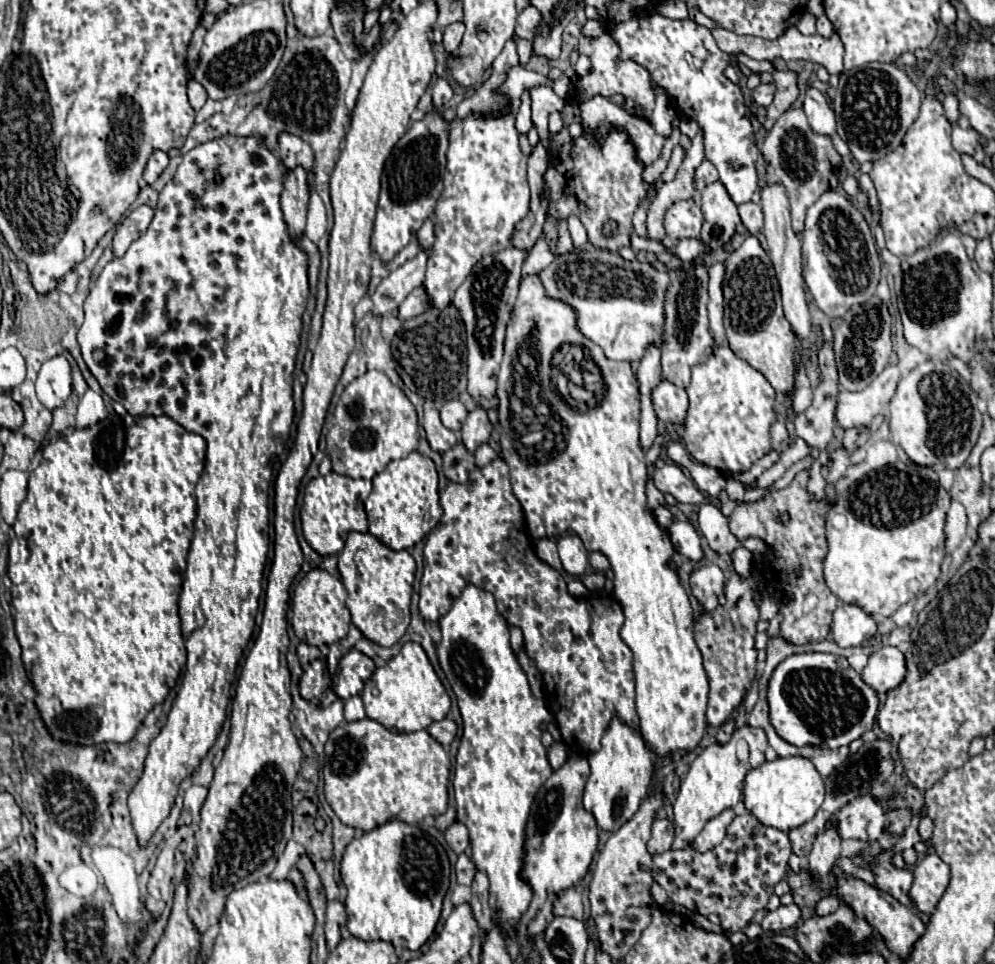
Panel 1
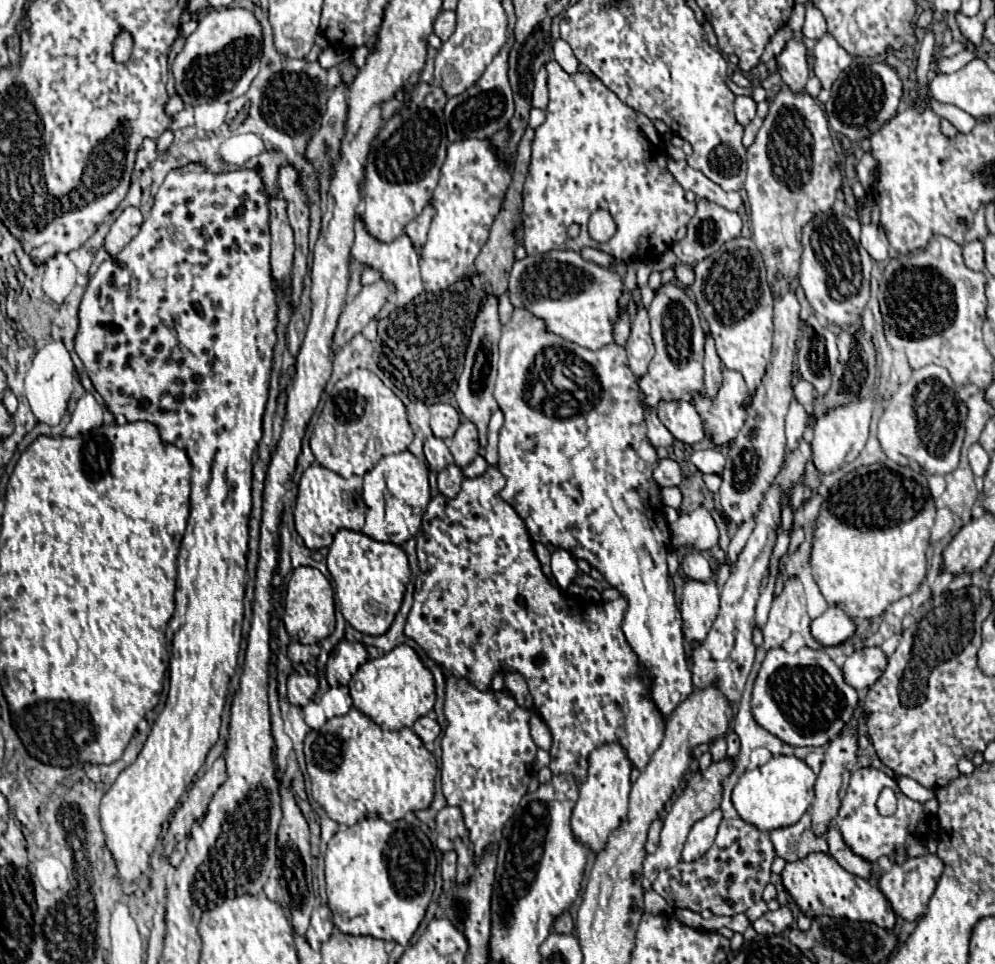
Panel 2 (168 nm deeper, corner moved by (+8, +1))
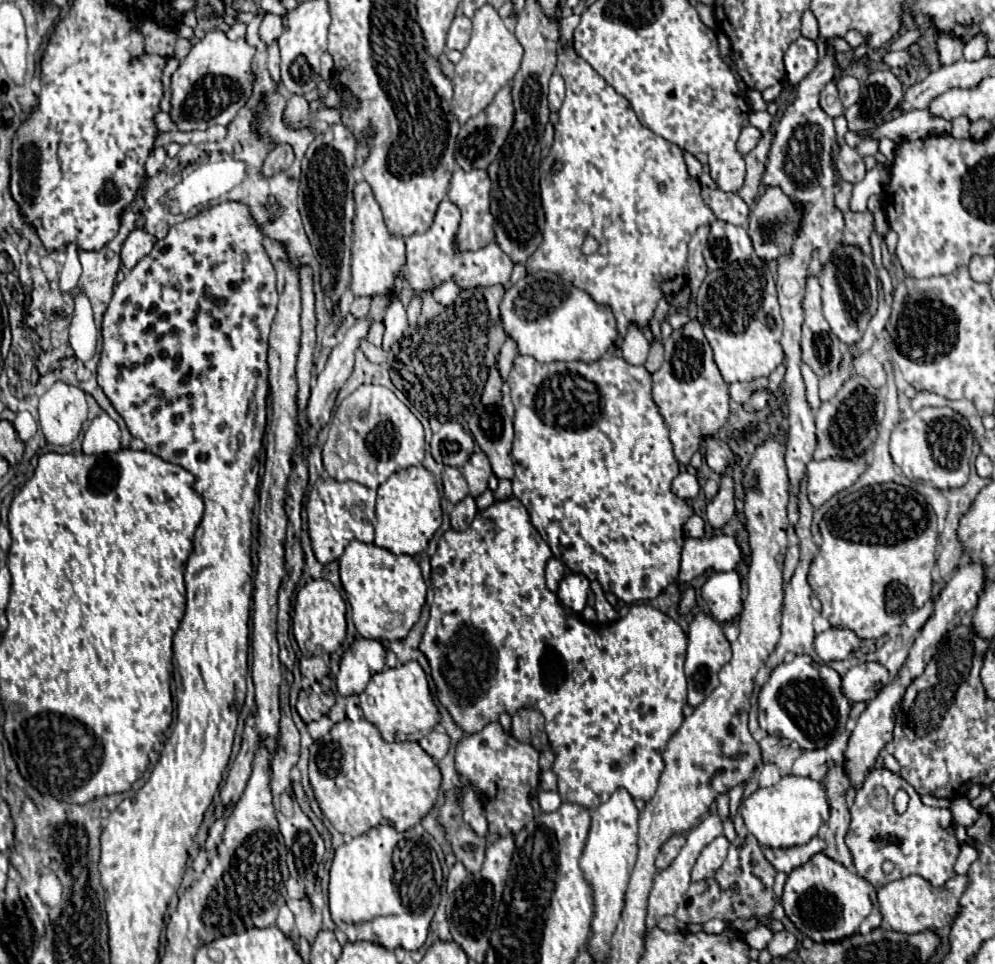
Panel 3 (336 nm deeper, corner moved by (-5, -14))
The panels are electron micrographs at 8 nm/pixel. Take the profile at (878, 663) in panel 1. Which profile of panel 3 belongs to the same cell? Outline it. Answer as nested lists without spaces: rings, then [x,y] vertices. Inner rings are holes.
[[[879,662],[857,664],[843,676],[843,692],[853,702],[869,702],[891,682],[889,670]]]

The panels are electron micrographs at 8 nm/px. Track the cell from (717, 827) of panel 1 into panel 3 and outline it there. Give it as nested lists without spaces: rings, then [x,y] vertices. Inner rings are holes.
[[[719,836],[711,844],[707,844],[693,866],[691,872],[693,880],[703,880],[713,876],[721,868],[723,860],[727,858],[727,848],[729,848],[729,840],[725,836]]]

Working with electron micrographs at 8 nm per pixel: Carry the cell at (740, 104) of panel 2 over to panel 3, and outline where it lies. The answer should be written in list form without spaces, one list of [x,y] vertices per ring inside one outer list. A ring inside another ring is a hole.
[[[755,126],[743,128],[743,132],[741,132],[741,136],[739,136],[739,152],[743,152],[743,154],[751,152],[751,150],[757,146],[759,138],[761,138],[761,132],[759,132]]]

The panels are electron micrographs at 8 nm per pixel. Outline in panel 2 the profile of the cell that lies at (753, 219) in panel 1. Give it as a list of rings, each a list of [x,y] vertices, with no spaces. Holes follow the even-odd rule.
[[[668,161],[668,171],[674,175],[674,179],[686,189],[696,195],[696,199],[708,199],[724,209],[736,211],[742,205],[742,197],[738,191],[724,191],[720,185],[714,185],[702,171],[692,169],[686,161]]]

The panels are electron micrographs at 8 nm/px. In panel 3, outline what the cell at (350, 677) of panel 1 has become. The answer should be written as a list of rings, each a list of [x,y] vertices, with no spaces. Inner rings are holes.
[[[357,640],[343,654],[337,674],[341,696],[361,694],[373,674],[385,668],[385,648],[379,640]]]

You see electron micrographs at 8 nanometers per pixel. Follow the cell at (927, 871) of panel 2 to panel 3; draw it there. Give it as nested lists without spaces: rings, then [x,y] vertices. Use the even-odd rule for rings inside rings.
[[[907,876],[895,882],[889,882],[877,890],[879,910],[883,914],[883,922],[889,924],[895,932],[917,934],[925,930],[937,930],[953,922],[955,912],[959,910],[959,896],[967,888],[967,876],[953,876],[943,886],[935,888],[931,882],[923,880],[921,876]]]

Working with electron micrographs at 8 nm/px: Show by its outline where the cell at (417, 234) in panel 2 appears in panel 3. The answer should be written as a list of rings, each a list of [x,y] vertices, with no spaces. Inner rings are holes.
[[[443,200],[439,204],[439,210],[435,214],[435,220],[431,228],[425,234],[413,234],[405,238],[407,244],[407,282],[413,290],[433,290],[443,280],[449,280],[451,276],[457,278],[461,288],[473,288],[473,286],[493,286],[493,284],[509,284],[513,262],[509,256],[497,246],[489,244],[487,248],[479,252],[455,252],[455,230],[461,220],[461,212],[455,204],[449,200]]]

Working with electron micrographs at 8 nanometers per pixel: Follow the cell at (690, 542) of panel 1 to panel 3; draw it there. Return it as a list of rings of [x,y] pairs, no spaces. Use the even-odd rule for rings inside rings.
[[[713,572],[701,586],[701,596],[719,622],[729,622],[741,612],[741,580],[737,572]]]

